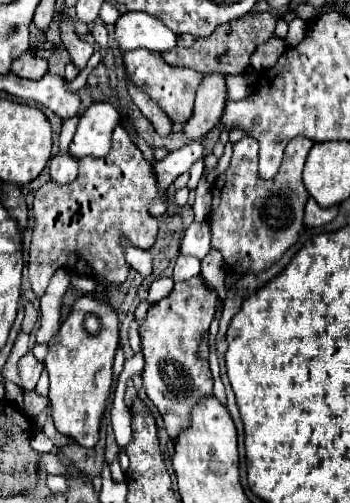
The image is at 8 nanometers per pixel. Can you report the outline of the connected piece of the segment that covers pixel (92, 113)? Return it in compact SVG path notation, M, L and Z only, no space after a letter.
M95 101L93 105L89 105L81 113L77 133L69 145L73 157L81 159L85 155L93 157L107 155L111 145L111 135L117 123L119 123L119 113L111 103Z

